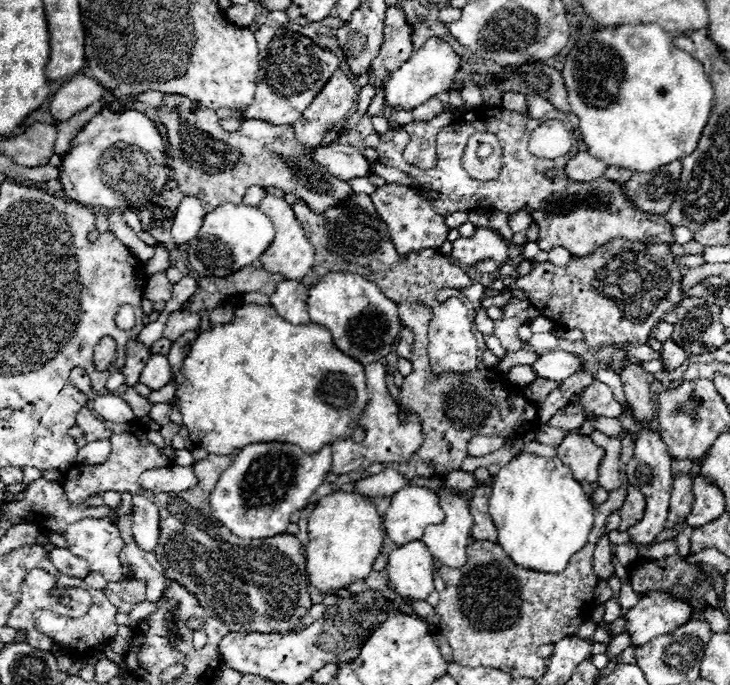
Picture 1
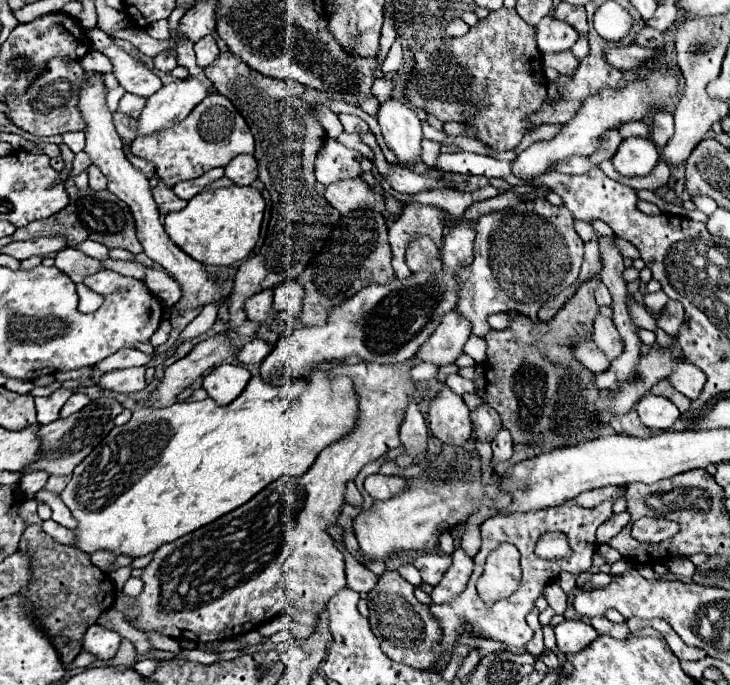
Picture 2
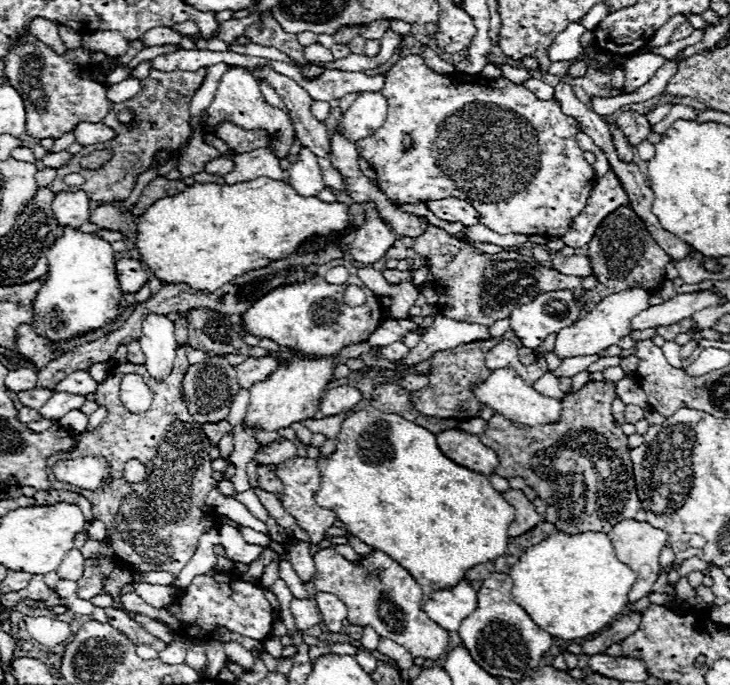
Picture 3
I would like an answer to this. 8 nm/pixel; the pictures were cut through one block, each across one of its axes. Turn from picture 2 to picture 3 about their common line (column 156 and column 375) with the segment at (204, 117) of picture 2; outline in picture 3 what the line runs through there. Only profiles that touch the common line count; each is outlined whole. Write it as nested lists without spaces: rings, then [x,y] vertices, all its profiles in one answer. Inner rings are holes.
[[[408,54],[404,58],[400,58],[388,72],[386,72],[386,82],[382,90],[386,101],[388,102],[388,118],[384,122],[382,128],[378,128],[370,138],[362,138],[356,142],[358,146],[358,154],[374,168],[376,172],[376,180],[378,180],[378,188],[398,206],[402,204],[414,204],[414,202],[426,202],[426,200],[438,200],[438,198],[466,198],[466,202],[470,202],[478,214],[480,214],[480,224],[490,226],[490,230],[498,232],[498,234],[536,234],[536,236],[564,236],[566,230],[570,228],[570,222],[582,212],[582,208],[588,202],[590,190],[596,184],[594,178],[594,170],[592,166],[584,160],[582,150],[578,146],[576,140],[576,132],[578,132],[578,122],[570,116],[564,116],[560,112],[558,102],[554,100],[540,100],[536,98],[528,88],[524,86],[516,86],[504,78],[498,80],[490,80],[490,78],[482,78],[482,76],[470,76],[470,74],[462,74],[462,72],[452,72],[452,74],[436,74],[432,72],[424,60],[420,56]],[[410,136],[412,138],[412,146],[406,148],[402,138]]]

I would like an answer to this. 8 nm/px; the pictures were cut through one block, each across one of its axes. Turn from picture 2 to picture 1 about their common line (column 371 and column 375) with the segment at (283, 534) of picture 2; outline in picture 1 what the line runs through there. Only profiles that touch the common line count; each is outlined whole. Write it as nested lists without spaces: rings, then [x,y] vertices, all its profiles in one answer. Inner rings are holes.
[[[372,362],[364,368],[366,386],[368,386],[368,404],[360,416],[360,424],[366,426],[366,440],[354,444],[352,440],[338,438],[332,448],[332,472],[334,474],[350,474],[358,470],[366,470],[374,462],[406,462],[420,446],[422,446],[422,422],[418,422],[418,414],[406,412],[406,422],[400,422],[400,406],[390,396],[384,382],[384,366],[380,362]]]

